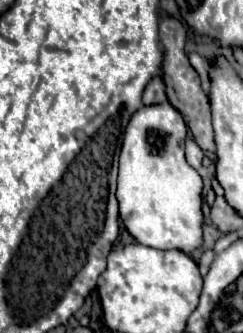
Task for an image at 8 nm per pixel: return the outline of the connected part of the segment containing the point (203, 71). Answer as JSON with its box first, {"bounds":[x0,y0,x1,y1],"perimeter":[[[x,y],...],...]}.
{"bounds":[188,53,210,94],"perimeter":[[[190,53],[188,55],[189,61],[192,65],[192,67],[196,70],[198,73],[200,80],[201,80],[201,86],[206,94],[209,94],[209,88],[210,88],[210,79],[208,74],[208,64],[206,61],[197,53]]]}

